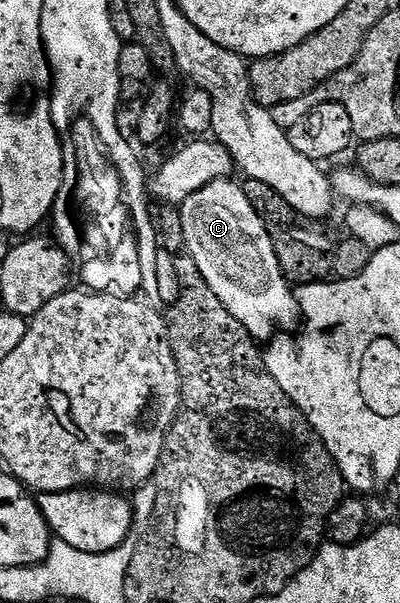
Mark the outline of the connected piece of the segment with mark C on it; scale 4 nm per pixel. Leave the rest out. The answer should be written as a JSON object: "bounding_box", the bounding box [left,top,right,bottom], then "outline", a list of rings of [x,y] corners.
{"bounding_box":[180,179,300,343],"outline":[[[234,179],[208,183],[208,187],[196,191],[196,195],[182,202],[180,212],[186,244],[185,252],[196,263],[208,287],[216,291],[216,299],[220,299],[220,303],[228,307],[231,315],[250,332],[251,337],[266,343],[279,331],[293,330],[290,328],[294,324],[294,328],[299,324],[300,310],[295,290],[291,282],[286,280],[284,271],[276,259],[274,244],[268,235],[266,224],[262,222],[262,216],[252,207],[241,184],[237,185]]]}

